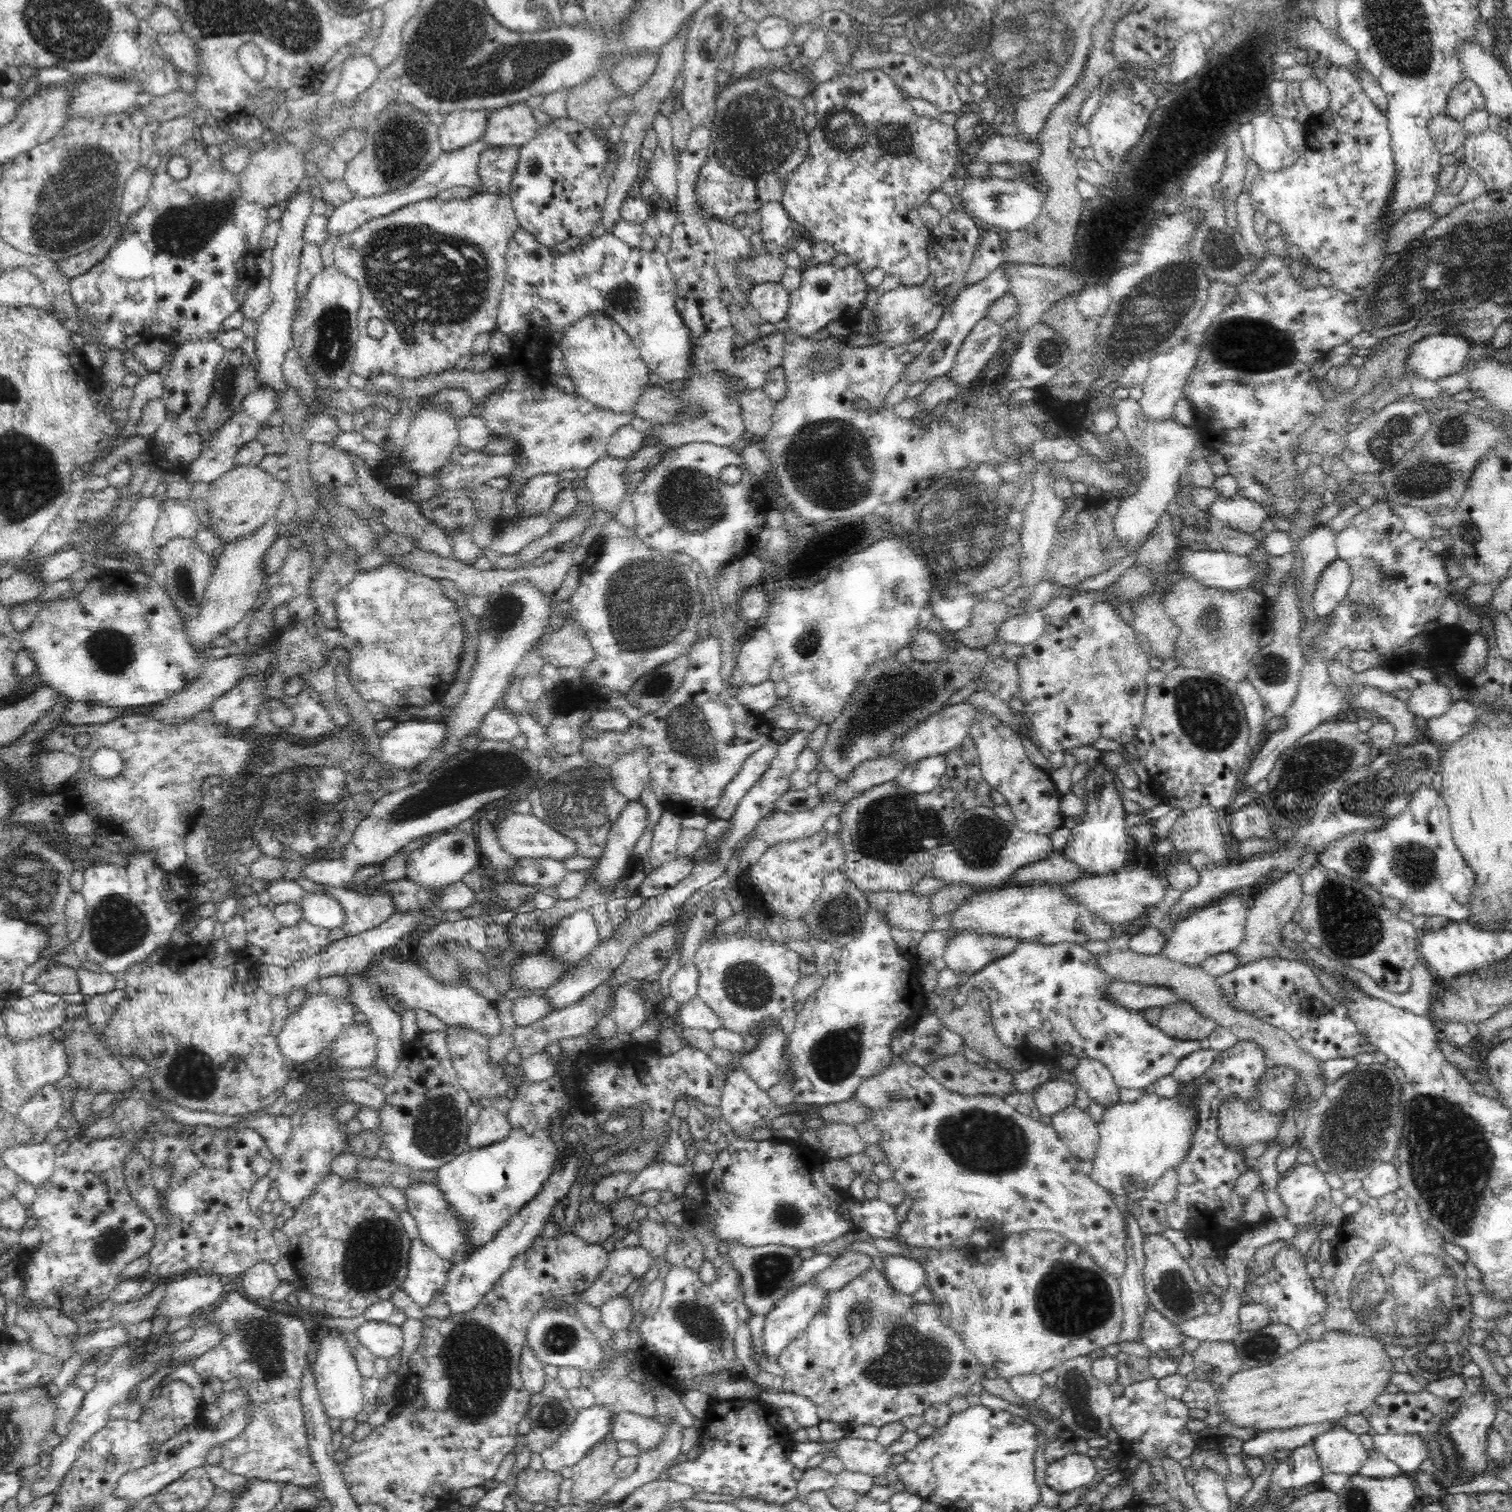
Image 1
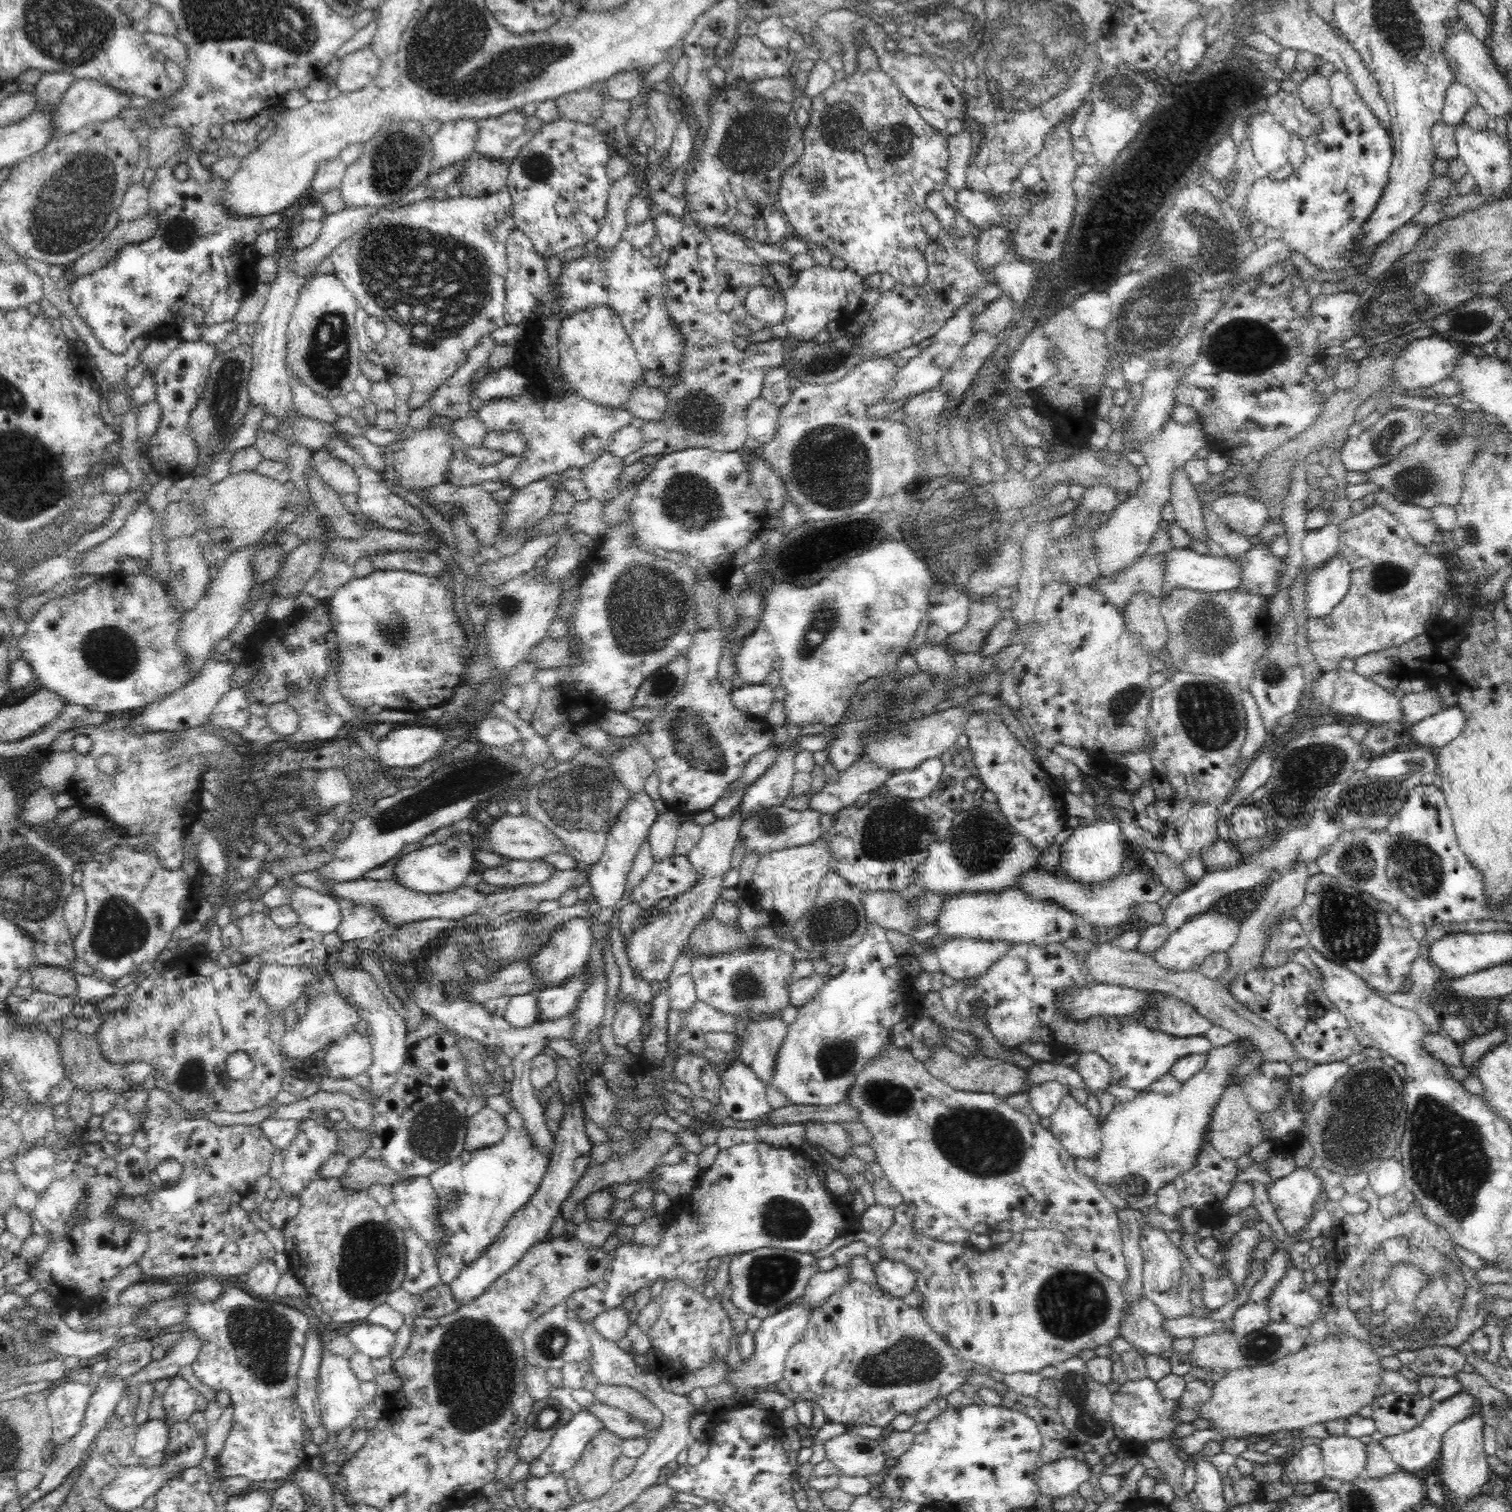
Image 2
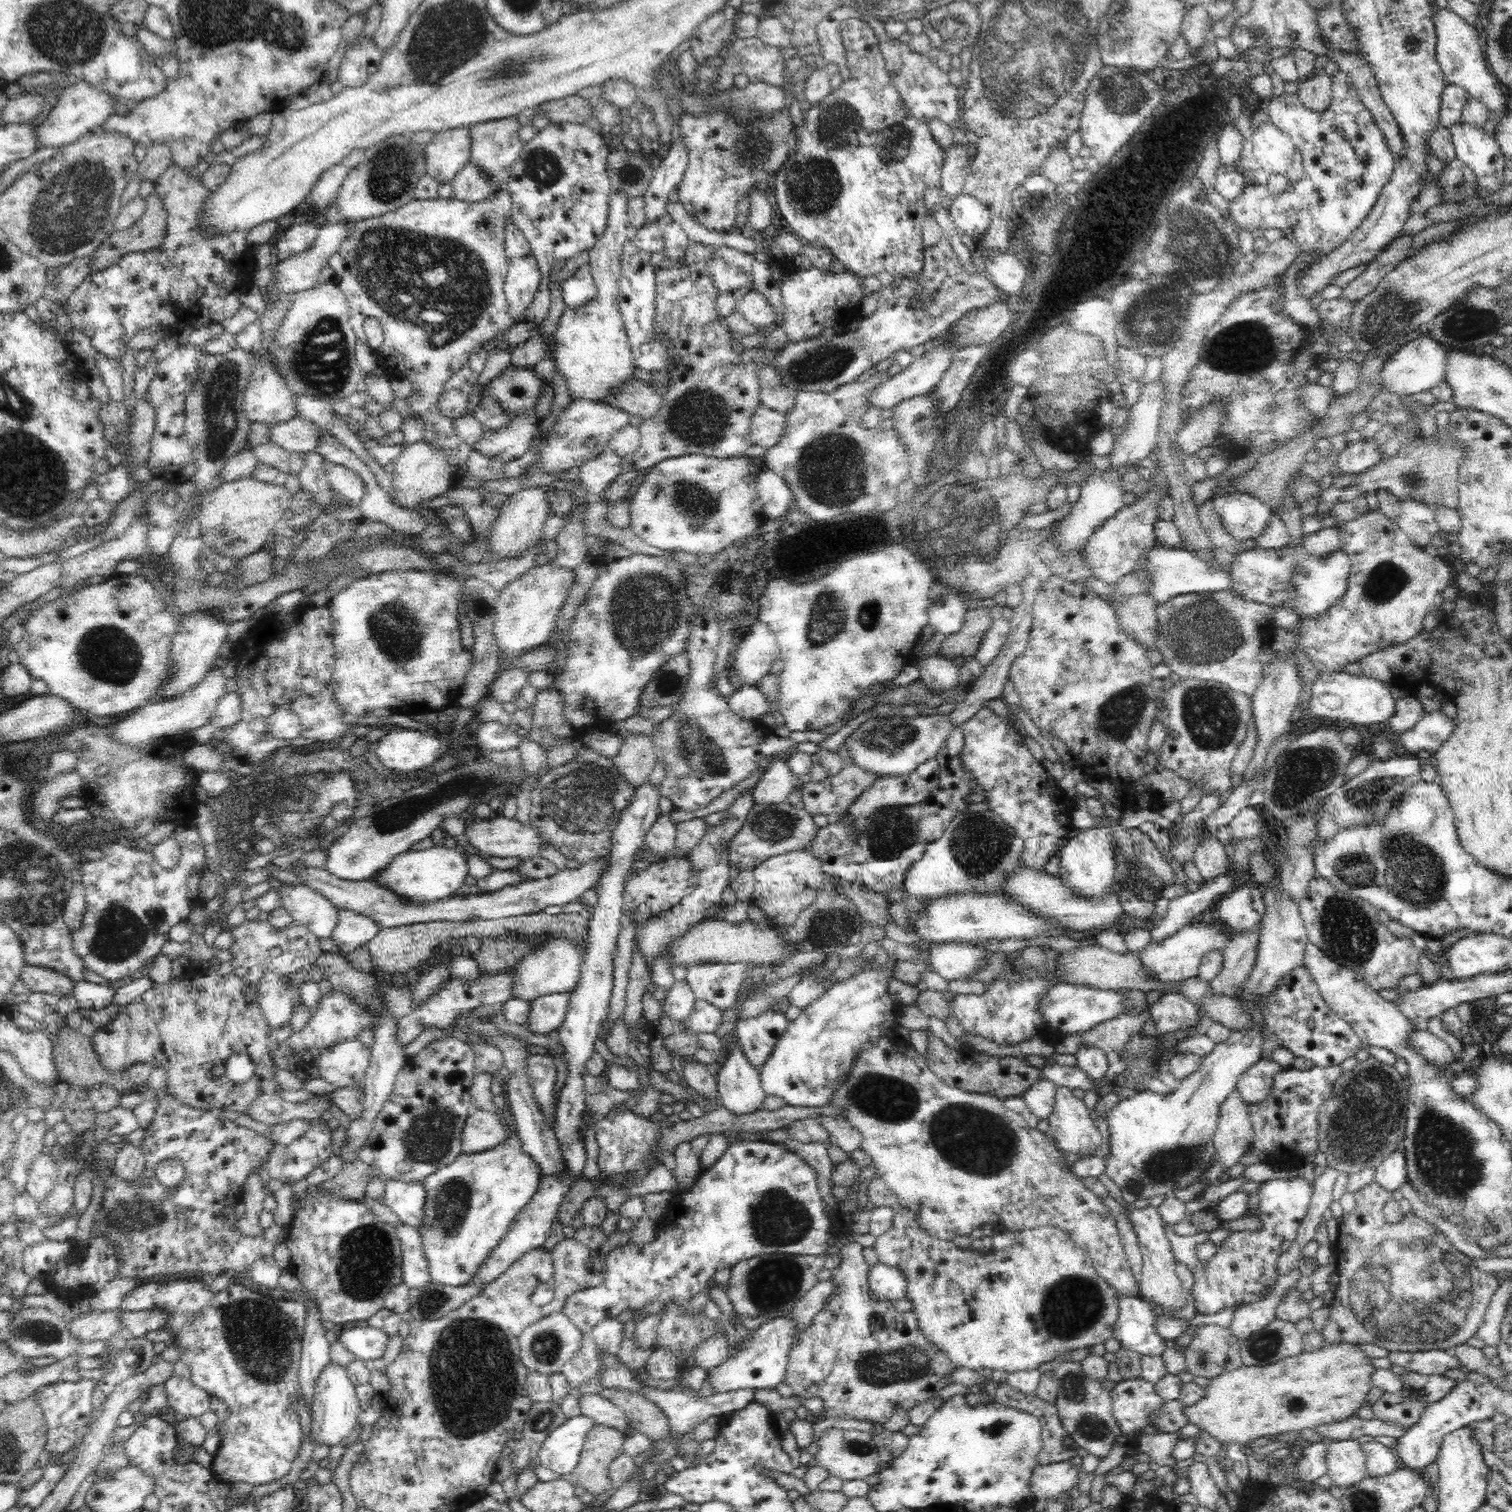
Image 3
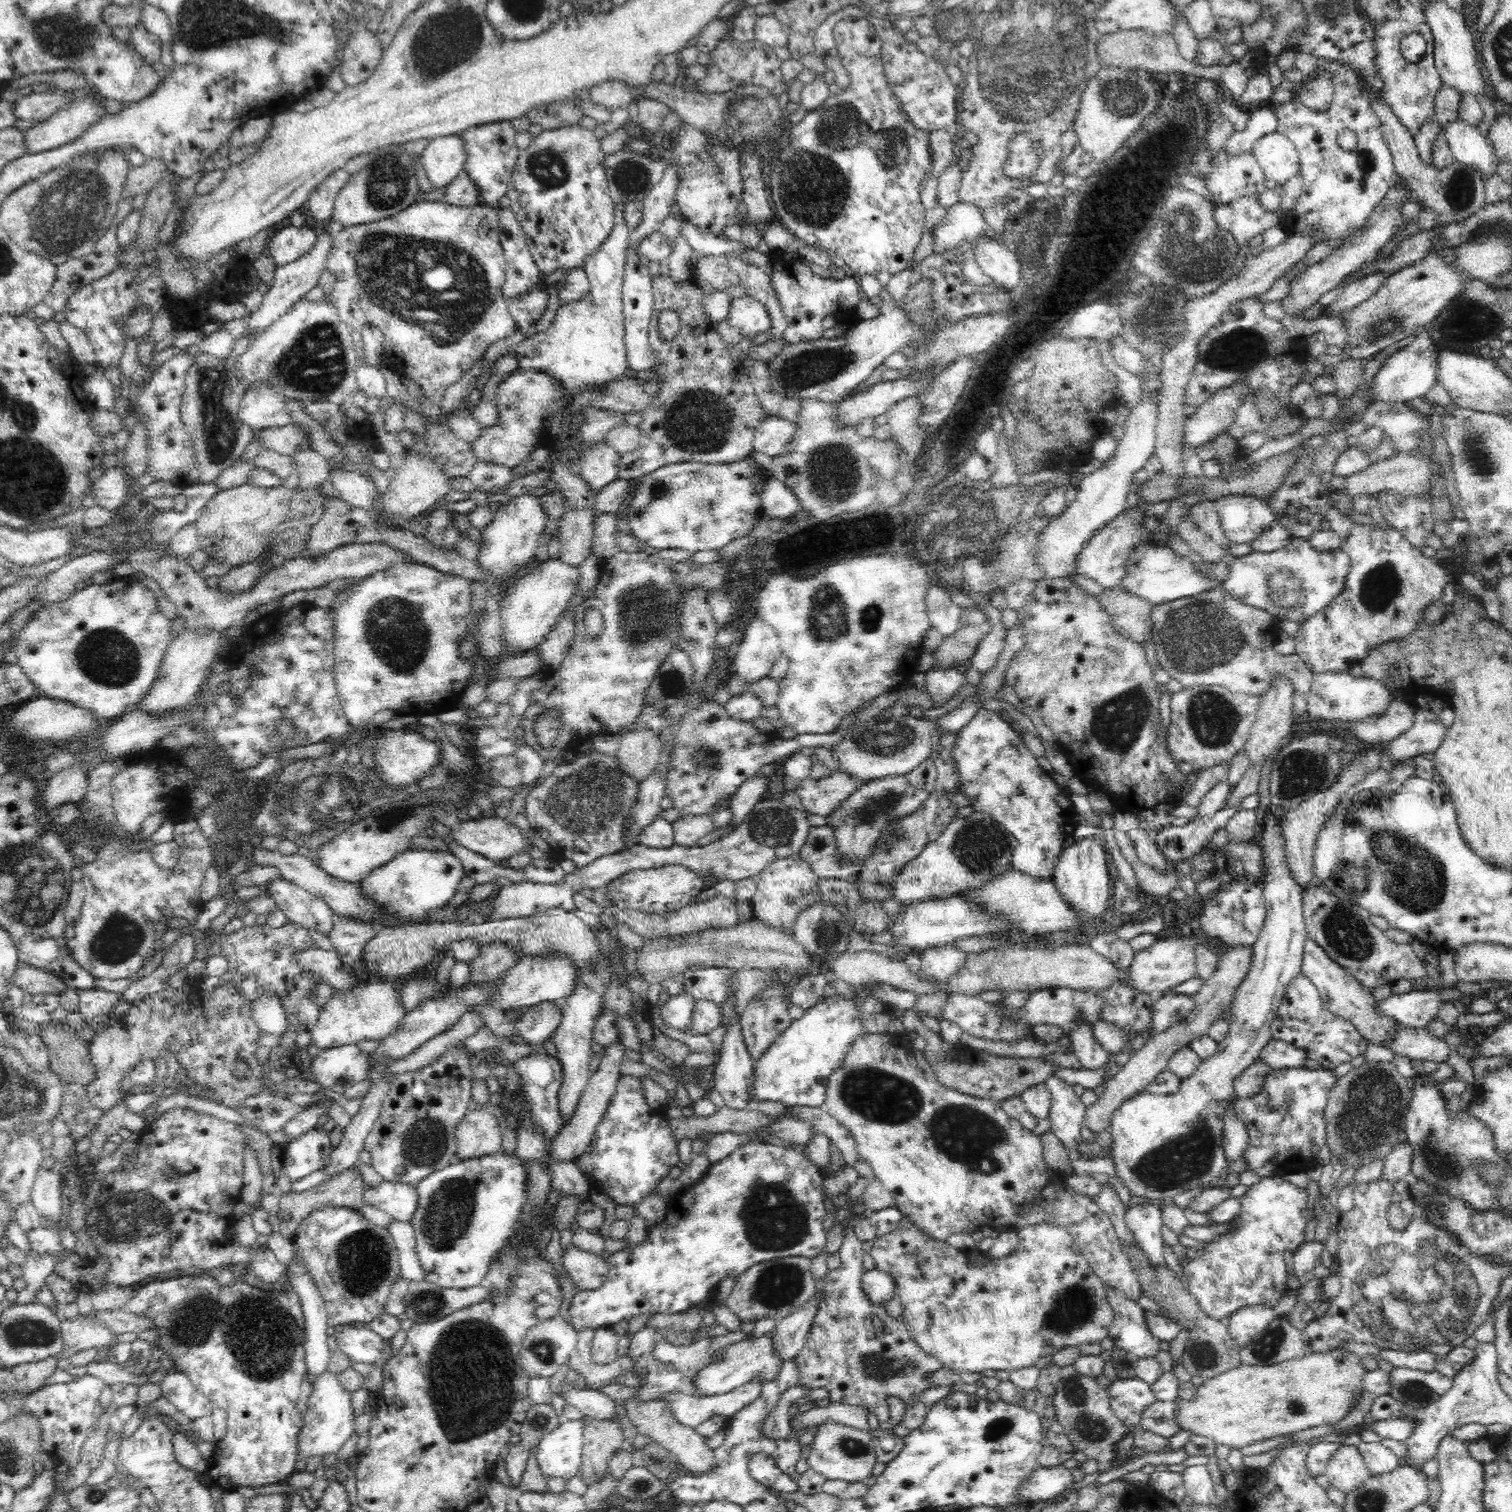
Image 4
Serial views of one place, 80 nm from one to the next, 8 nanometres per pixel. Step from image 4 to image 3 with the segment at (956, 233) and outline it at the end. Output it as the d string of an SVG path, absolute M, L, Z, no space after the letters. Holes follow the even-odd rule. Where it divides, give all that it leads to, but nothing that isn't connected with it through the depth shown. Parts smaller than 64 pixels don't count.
M964 192L952 201L948 212L959 236L968 234L978 240L991 224L992 214L987 206Z

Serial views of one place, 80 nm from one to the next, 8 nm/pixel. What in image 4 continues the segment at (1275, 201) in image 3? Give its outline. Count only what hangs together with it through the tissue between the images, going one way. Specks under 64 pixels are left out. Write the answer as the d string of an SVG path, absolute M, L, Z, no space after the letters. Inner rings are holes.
M1342 65L1332 76L1334 96L1328 110L1324 112L1310 111L1302 101L1296 97L1276 105L1275 117L1278 121L1277 131L1287 136L1297 147L1299 161L1301 162L1300 173L1303 178L1303 187L1300 196L1292 210L1285 212L1278 208L1276 212L1265 212L1259 196L1245 196L1233 200L1230 204L1220 205L1215 208L1214 219L1223 229L1228 230L1237 239L1239 247L1257 236L1263 234L1269 228L1281 225L1288 233L1318 234L1320 243L1348 237L1358 231L1366 220L1374 212L1376 205L1387 194L1388 189L1397 178L1397 172L1393 165L1393 158L1387 141L1383 137L1379 118L1371 109L1369 94L1362 88L1361 79L1354 68ZM1346 130L1352 130L1357 136L1356 150L1344 151L1338 140L1338 136Z

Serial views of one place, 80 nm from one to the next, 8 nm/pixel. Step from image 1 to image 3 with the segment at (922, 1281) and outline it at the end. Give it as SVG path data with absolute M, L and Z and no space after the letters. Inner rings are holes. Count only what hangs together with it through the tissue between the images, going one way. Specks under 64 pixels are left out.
M877 1263L870 1267L868 1285L876 1299L896 1301L904 1298L908 1277L902 1269Z

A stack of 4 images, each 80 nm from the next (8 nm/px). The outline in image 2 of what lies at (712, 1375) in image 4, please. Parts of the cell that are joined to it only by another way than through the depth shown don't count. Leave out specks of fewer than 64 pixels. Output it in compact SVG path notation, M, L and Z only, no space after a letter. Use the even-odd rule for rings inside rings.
M798 1298L790 1303L790 1308L776 1312L774 1316L764 1319L759 1330L754 1333L755 1349L751 1358L743 1360L742 1366L736 1370L729 1370L724 1382L735 1384L742 1388L758 1388L778 1384L783 1378L784 1363L789 1348L801 1339L806 1331L813 1311L805 1306Z

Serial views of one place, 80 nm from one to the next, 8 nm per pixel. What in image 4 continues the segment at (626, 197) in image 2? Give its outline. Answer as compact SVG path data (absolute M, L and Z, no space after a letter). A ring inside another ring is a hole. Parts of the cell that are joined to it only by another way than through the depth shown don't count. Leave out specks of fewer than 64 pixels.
M615 203L614 228L599 250L588 256L583 269L591 283L589 294L558 308L548 330L530 335L516 348L518 368L542 371L556 378L573 395L602 388L625 376L629 369L623 315L623 278L631 230L624 217L625 204Z

